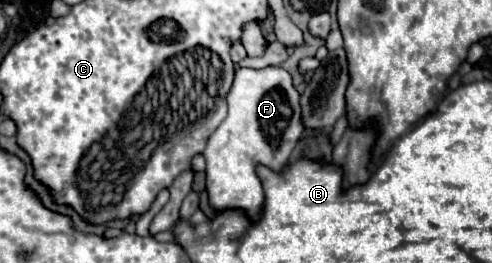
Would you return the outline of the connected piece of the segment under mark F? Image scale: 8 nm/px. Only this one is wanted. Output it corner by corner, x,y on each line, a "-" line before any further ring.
265,66
263,70
235,70
235,80
227,94
227,116
209,136
203,152
207,160
205,172
209,172
209,202
215,210
219,210
219,206
243,206
247,214
259,210
263,186
259,186
259,178
255,178
255,162
263,162
263,166
271,166
271,170
279,170
279,166
287,164
303,134
299,98
301,94
293,86
293,76
285,68

